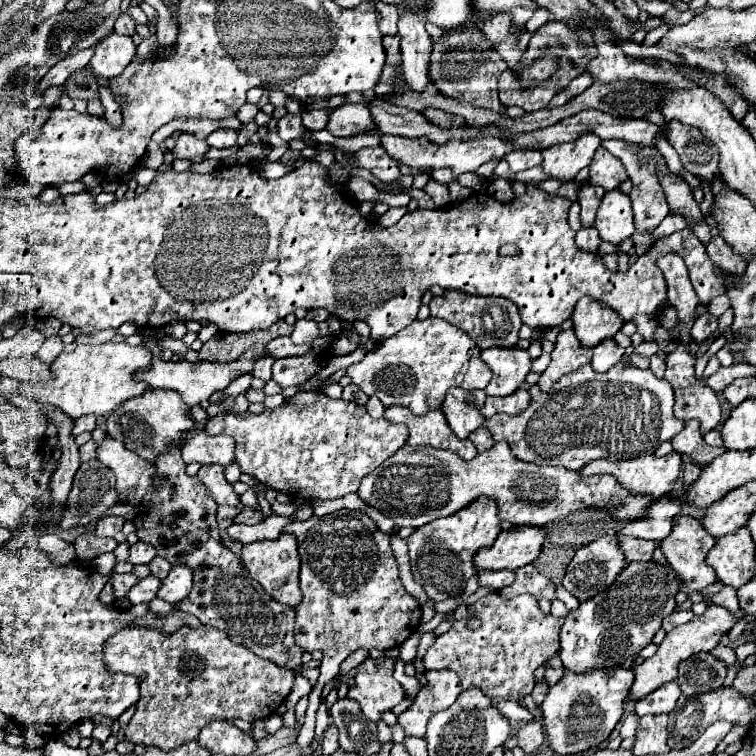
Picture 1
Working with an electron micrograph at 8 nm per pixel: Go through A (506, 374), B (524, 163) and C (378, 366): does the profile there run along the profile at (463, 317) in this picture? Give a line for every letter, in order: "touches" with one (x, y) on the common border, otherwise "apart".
A: touches (498, 346)
B: apart
C: touches (459, 328)

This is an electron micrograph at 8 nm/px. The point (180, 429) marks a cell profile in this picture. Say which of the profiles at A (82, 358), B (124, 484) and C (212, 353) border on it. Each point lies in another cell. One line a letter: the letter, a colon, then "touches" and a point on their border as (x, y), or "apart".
A: touches (125, 401)
B: touches (129, 449)
C: apart

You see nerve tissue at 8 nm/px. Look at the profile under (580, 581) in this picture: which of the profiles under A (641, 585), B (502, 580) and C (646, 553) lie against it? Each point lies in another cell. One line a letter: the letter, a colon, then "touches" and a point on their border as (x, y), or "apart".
A: touches (606, 588)
B: apart
C: touches (622, 550)

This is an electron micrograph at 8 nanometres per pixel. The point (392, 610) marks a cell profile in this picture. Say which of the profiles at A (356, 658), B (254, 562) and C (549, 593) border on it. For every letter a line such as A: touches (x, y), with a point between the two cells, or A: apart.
A: touches (348, 656)
B: touches (299, 565)
C: apart

